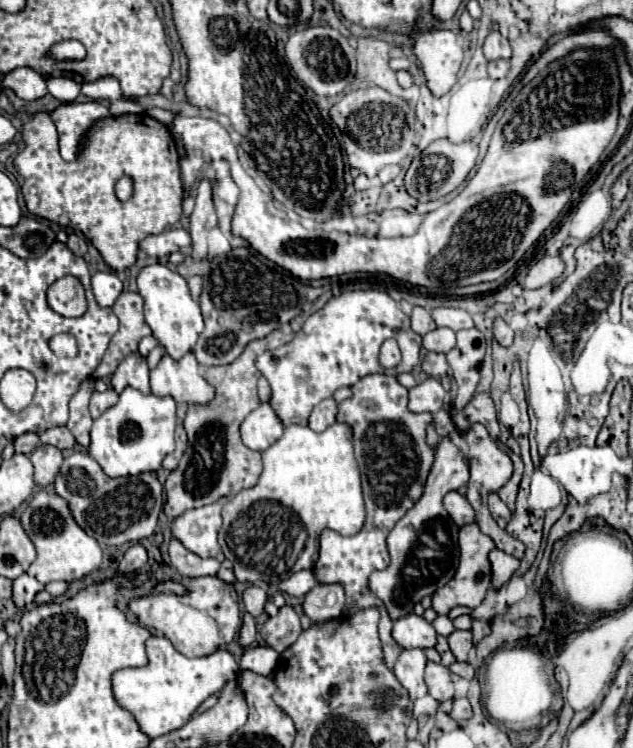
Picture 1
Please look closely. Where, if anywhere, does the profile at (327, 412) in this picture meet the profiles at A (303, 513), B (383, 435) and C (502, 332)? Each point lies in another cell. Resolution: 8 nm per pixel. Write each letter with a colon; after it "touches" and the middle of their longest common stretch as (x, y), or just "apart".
A: touches (320, 431)
B: touches (337, 412)
C: apart

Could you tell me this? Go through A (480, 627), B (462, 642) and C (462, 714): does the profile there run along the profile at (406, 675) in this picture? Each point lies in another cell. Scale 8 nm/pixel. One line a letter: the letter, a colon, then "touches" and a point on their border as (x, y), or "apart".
A: apart
B: apart
C: apart

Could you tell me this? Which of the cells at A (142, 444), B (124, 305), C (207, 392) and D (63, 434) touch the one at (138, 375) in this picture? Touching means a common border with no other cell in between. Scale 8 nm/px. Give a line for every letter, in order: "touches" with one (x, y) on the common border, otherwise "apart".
A: touches (135, 388)
B: touches (120, 363)
C: touches (149, 380)
D: apart

